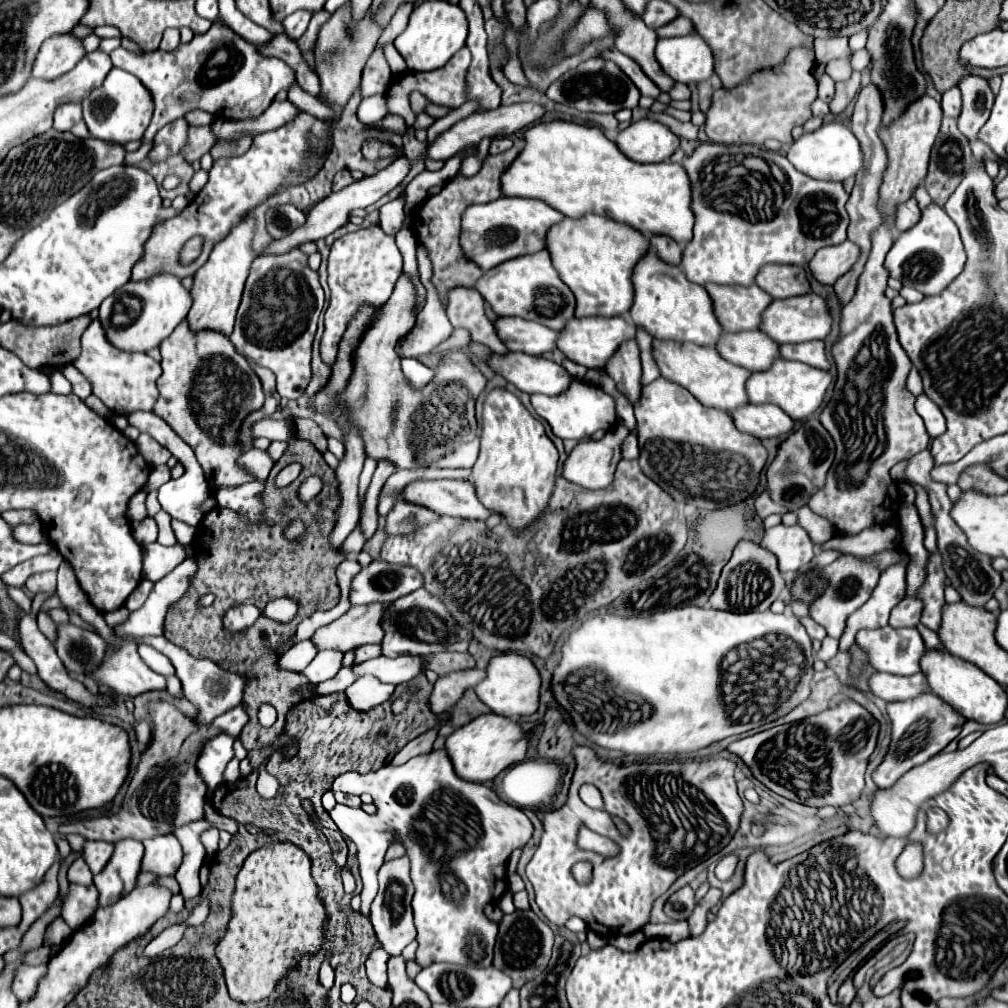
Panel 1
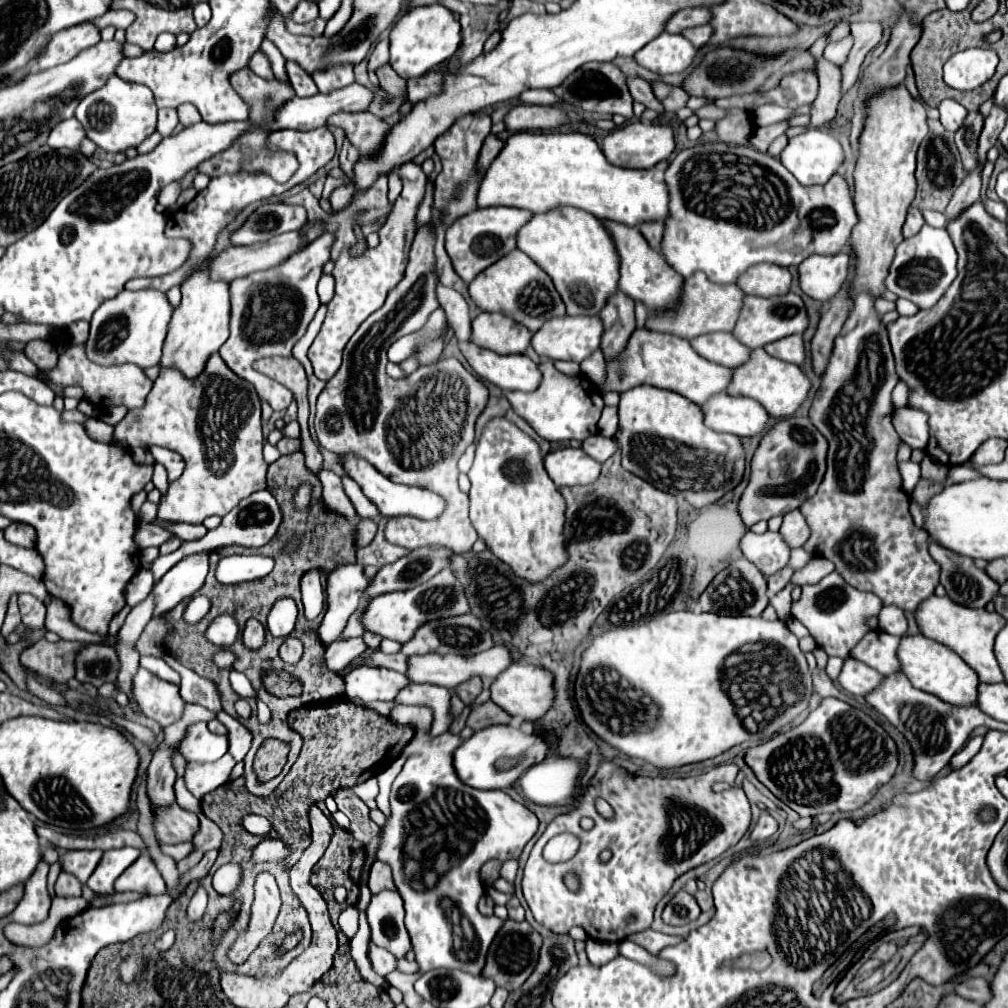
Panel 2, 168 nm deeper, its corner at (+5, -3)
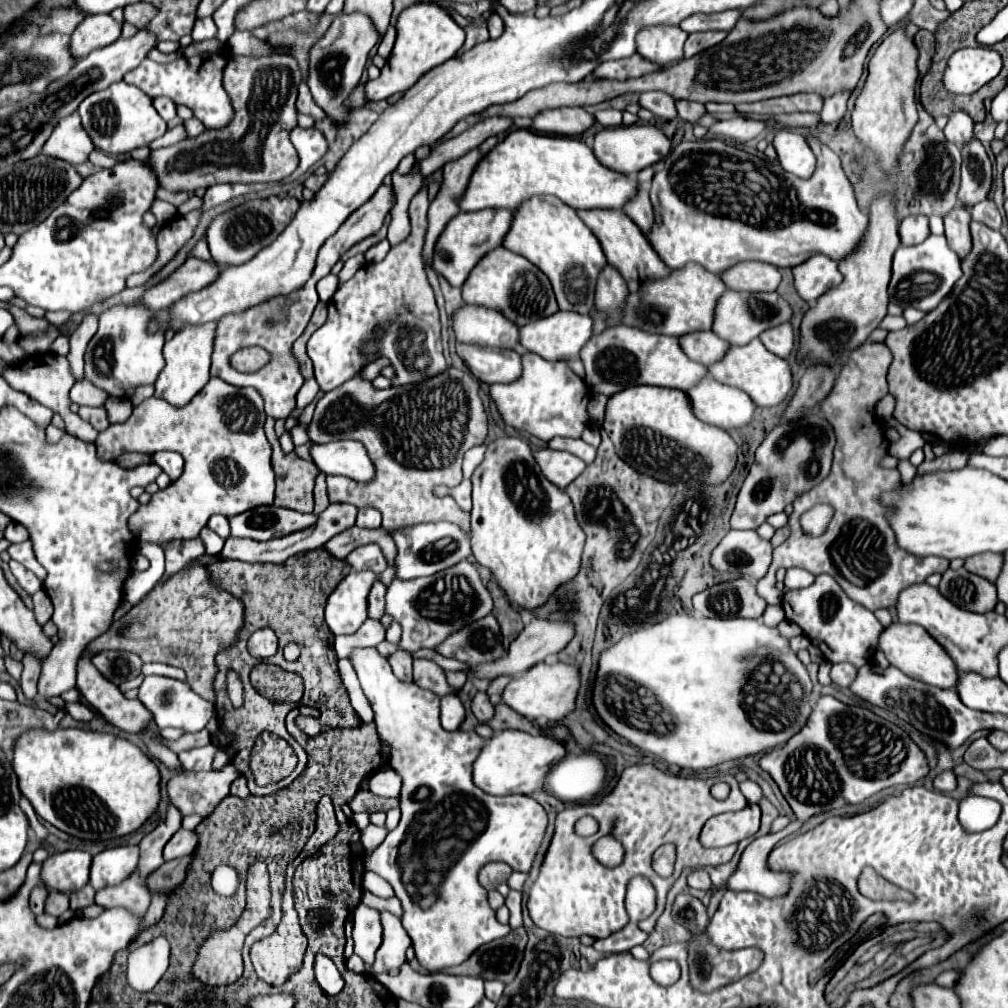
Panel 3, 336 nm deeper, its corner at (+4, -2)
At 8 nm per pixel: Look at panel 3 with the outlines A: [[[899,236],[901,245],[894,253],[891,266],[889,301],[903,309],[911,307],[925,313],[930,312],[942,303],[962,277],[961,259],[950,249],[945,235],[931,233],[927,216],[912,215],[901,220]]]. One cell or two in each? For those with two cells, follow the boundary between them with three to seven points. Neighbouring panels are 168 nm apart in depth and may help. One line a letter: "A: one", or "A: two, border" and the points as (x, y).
A: two, border (930, 232), (920, 242), (913, 245), (901, 245)

